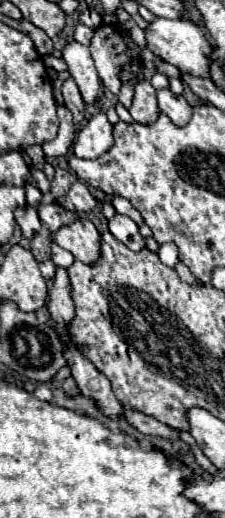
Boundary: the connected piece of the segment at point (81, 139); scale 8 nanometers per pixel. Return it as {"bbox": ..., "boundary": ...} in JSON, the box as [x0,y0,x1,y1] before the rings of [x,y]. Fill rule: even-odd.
{"bbox":[74,112,114,158],"boundary":[[[104,112],[94,114],[74,140],[74,154],[78,158],[100,158],[114,146],[112,124]]]}

